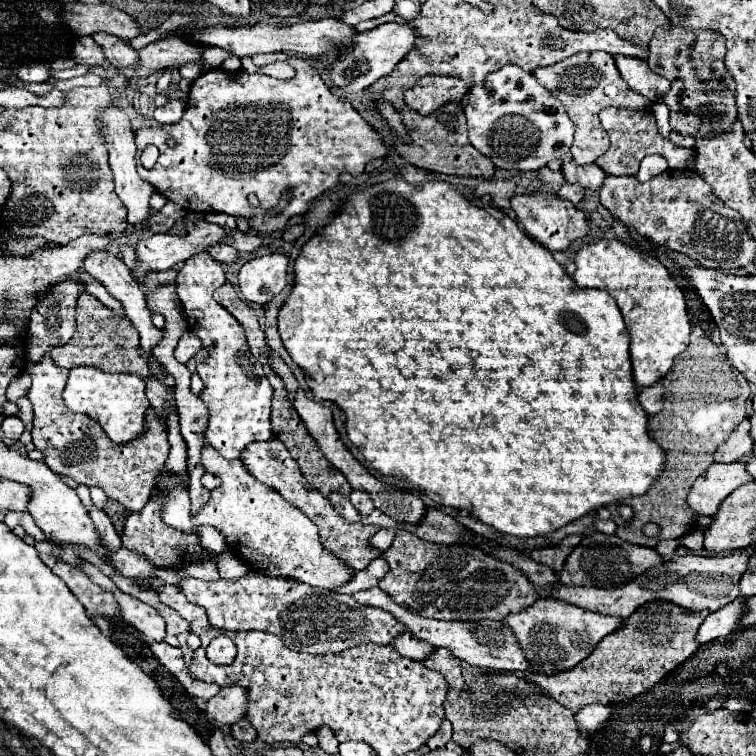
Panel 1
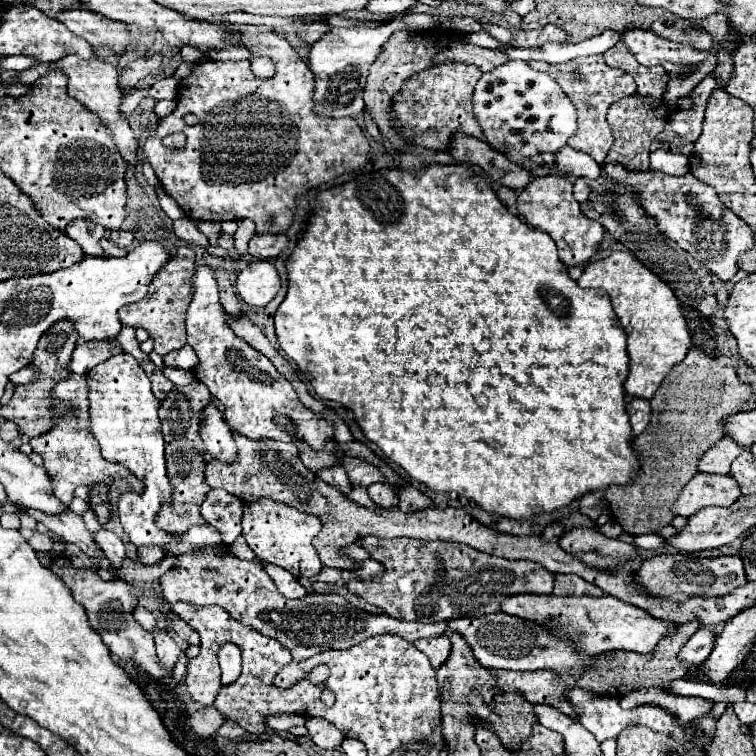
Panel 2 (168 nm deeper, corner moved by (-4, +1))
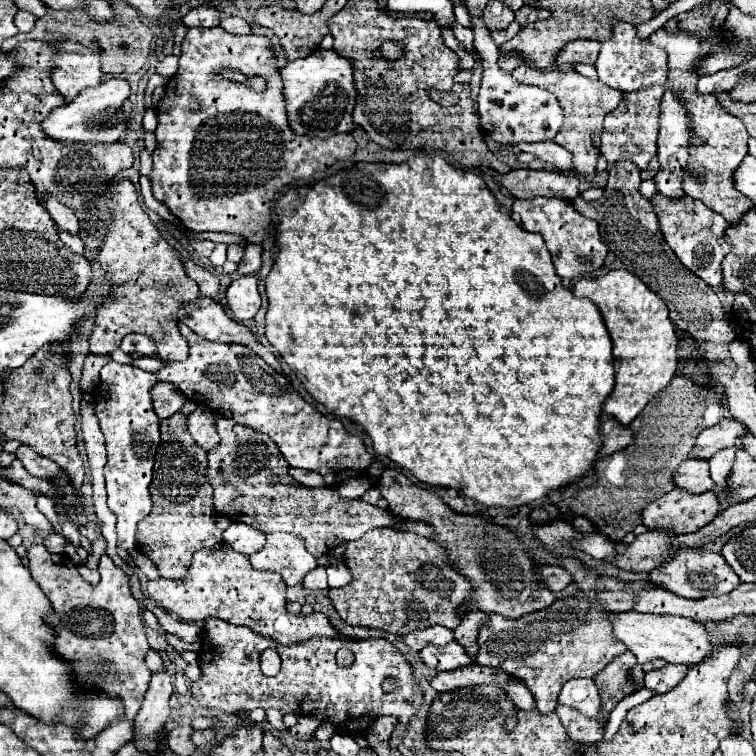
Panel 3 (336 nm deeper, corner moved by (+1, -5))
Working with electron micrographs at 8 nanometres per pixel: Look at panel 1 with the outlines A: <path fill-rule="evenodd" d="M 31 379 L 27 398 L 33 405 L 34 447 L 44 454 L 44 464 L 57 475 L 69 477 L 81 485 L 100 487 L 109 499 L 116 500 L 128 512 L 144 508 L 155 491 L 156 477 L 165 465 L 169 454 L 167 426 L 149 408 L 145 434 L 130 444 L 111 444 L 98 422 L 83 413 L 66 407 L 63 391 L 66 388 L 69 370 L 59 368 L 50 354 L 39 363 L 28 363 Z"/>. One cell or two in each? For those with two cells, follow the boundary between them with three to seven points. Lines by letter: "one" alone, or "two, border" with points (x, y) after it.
A: one

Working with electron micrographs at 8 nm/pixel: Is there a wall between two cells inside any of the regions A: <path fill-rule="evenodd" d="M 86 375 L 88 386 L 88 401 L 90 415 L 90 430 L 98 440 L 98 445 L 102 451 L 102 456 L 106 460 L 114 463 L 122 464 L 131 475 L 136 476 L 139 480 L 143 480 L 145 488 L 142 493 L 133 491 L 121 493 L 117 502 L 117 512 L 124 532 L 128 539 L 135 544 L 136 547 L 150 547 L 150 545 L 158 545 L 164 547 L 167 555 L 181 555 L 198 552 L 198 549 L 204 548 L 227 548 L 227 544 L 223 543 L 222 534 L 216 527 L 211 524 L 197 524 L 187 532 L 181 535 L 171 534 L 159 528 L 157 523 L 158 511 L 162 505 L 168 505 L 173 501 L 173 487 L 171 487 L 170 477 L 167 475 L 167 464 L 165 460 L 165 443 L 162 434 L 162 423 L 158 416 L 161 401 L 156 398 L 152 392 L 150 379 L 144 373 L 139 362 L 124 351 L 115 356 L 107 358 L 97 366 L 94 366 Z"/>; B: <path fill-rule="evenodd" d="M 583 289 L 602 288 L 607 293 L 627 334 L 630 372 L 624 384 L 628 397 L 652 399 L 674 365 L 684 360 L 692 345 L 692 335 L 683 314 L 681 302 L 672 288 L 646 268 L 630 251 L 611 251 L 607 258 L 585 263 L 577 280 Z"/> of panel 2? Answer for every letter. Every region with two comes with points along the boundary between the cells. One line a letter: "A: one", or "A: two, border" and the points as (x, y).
A: one
B: one

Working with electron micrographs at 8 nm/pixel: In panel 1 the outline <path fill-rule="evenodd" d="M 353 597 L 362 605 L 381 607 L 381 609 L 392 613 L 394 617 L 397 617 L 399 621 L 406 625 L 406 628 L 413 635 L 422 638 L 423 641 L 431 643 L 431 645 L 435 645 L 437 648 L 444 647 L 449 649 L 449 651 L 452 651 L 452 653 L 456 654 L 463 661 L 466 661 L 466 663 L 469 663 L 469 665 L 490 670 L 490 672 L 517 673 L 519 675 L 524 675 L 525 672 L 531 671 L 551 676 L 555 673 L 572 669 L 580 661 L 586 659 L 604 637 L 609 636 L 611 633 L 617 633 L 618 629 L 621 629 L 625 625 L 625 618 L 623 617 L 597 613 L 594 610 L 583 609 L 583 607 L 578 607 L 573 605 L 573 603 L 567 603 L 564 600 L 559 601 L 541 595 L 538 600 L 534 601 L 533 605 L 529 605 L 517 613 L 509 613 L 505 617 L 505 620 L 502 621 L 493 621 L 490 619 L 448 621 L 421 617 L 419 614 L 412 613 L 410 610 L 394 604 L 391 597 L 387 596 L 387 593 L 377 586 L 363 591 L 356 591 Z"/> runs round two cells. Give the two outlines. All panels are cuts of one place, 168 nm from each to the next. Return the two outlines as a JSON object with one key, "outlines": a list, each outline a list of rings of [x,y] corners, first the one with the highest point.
{"outlines":[[[[374,586],[371,589],[356,591],[353,594],[354,599],[362,605],[370,605],[371,607],[381,607],[394,617],[397,617],[409,632],[422,638],[423,641],[435,645],[437,648],[446,648],[457,657],[481,669],[490,670],[490,672],[507,672],[524,675],[529,671],[530,663],[522,650],[522,646],[518,644],[518,638],[514,635],[514,631],[507,625],[506,620],[493,621],[490,619],[482,619],[478,621],[448,621],[421,617],[419,614],[412,613],[410,610],[394,604],[390,596],[380,587]]],[[[541,595],[533,605],[517,613],[509,613],[505,620],[514,631],[518,644],[522,646],[528,658],[529,671],[544,673],[548,676],[572,669],[586,659],[604,637],[617,633],[618,629],[625,625],[623,617],[597,613],[564,600],[559,601]]]]}

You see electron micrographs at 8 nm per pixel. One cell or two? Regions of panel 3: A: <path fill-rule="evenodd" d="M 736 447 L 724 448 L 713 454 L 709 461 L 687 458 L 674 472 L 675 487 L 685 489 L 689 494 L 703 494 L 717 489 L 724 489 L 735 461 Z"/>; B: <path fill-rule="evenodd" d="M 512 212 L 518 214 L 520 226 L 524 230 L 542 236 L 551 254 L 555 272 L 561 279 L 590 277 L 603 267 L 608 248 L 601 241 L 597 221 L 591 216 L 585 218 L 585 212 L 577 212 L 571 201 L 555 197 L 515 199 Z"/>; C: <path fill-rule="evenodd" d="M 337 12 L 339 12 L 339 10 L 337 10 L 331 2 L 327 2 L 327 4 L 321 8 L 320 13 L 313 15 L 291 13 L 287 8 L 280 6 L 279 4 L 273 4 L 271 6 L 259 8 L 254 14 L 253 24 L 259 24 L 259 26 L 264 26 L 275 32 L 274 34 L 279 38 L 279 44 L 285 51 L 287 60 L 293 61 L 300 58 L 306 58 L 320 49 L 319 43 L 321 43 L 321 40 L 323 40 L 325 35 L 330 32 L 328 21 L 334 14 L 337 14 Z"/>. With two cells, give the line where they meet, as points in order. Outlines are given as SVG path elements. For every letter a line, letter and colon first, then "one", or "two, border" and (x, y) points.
A: two, border (708, 461), (709, 475), (717, 488)
B: one
C: one

